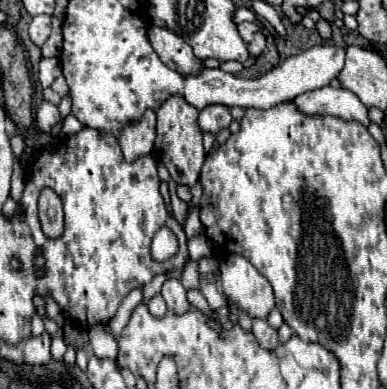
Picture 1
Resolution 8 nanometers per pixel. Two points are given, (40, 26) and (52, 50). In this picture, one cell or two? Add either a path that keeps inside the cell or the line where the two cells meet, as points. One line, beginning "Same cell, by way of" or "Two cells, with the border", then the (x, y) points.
Two cells, with the border (41, 47), (46, 43), (46, 40), (48, 40), (48, 38), (50, 37), (52, 15)

